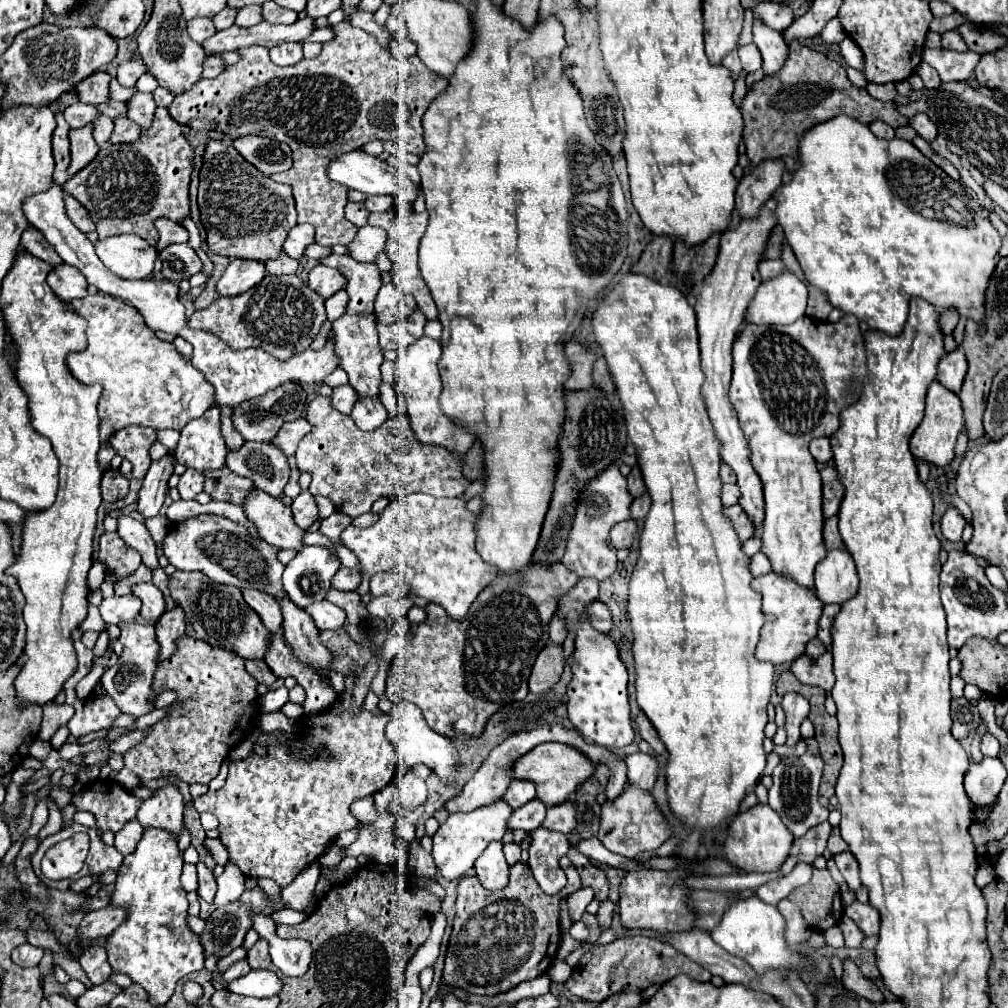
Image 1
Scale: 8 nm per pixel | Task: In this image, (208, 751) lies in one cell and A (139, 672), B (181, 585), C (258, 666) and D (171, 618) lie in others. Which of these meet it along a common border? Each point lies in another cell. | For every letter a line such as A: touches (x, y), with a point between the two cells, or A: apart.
A: touches (153, 679)
B: touches (216, 646)
C: touches (250, 673)
D: touches (176, 649)

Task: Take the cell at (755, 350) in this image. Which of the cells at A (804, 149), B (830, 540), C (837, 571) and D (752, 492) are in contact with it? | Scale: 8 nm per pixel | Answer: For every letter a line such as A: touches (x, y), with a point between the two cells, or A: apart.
A: touches (853, 316)
B: touches (822, 536)
C: touches (815, 567)
D: touches (745, 436)

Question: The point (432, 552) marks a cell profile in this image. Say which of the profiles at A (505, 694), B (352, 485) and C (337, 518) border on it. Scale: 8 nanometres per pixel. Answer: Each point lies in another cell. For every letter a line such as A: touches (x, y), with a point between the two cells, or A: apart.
A: touches (469, 607)
B: touches (427, 493)
C: touches (341, 533)

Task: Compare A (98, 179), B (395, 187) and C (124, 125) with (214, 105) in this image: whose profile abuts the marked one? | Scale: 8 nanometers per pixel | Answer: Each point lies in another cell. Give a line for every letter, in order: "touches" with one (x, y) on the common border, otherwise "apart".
A: touches (173, 119)
B: touches (331, 161)
C: apart

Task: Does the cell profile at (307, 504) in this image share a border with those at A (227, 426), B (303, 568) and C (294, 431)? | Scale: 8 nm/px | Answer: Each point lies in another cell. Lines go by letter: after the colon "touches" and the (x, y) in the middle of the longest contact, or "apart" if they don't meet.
A: apart
B: apart
C: apart

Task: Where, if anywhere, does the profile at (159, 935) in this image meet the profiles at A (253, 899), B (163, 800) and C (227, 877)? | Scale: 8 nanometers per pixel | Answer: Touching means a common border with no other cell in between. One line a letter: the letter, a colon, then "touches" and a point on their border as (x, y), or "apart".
A: touches (202, 944)
B: touches (162, 828)
C: apart

